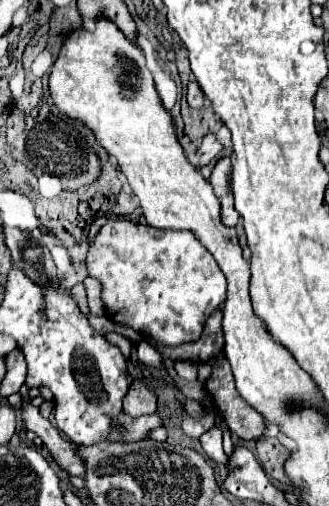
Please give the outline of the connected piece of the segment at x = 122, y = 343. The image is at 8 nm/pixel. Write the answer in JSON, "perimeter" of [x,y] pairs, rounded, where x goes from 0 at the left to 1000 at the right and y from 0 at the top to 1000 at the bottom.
{"perimeter":[[[325,658],[319,666],[325,666],[343,682],[356,682],[356,686],[380,698],[386,709],[398,706],[398,674],[392,674],[380,662],[362,662],[362,658]]]}

